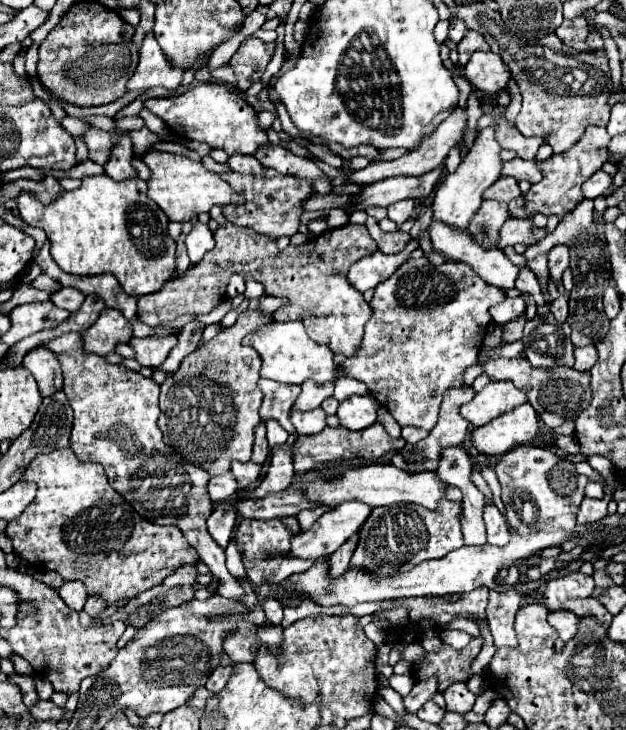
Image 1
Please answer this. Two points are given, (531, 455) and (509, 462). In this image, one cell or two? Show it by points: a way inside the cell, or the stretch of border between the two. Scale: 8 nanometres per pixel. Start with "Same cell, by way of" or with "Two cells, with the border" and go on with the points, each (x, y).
Same cell, by way of (520, 457)

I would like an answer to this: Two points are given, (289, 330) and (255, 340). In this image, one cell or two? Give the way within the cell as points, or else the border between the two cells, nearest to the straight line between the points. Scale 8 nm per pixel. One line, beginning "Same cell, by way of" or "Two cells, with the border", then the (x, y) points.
Same cell, by way of (272, 341)

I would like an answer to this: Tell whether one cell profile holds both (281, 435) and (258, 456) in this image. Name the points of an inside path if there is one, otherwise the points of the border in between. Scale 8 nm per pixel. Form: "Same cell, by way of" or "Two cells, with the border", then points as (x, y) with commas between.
Two cells, with the border (264, 421), (266, 424), (267, 440), (270, 449)

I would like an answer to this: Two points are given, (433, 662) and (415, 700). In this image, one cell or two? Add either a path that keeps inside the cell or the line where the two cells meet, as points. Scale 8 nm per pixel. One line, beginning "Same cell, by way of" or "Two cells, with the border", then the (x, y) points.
Two cells, with the border (415, 680), (427, 679), (428, 677), (433, 676), (437, 677), (439, 681), (439, 692)

